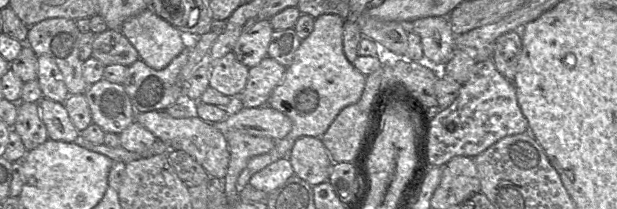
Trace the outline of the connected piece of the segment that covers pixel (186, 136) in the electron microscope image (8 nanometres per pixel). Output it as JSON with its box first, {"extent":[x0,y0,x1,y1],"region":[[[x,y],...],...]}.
{"extent":[135,110,230,180],"region":[[[165,110],[137,113],[135,122],[152,132],[170,150],[182,150],[192,156],[211,178],[223,180],[227,174],[230,153],[225,136],[211,123],[199,117],[173,118]]]}

